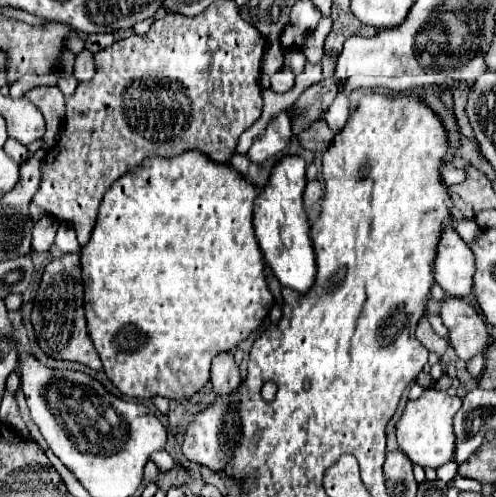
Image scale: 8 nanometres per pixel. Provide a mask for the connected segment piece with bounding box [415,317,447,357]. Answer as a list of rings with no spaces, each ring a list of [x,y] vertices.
[[[423,317],[423,319],[419,321],[419,327],[417,327],[417,333],[415,333],[415,335],[417,335],[419,343],[423,343],[423,347],[427,347],[429,351],[437,353],[439,357],[445,353],[447,341],[441,339],[441,337],[433,331],[433,327],[431,327],[429,321],[427,321],[427,317]]]

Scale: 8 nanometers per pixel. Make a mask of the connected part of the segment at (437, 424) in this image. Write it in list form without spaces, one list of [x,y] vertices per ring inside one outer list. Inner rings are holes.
[[[429,389],[417,401],[407,401],[401,419],[397,421],[397,443],[399,449],[421,467],[441,467],[447,461],[453,461],[455,435],[453,435],[453,417],[461,409],[461,399],[447,395],[445,391]]]

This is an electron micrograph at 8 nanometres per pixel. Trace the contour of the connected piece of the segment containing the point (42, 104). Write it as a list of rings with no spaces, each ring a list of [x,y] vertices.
[[[35,87],[23,95],[25,99],[31,99],[31,103],[43,113],[47,121],[47,133],[45,133],[45,147],[53,147],[53,143],[59,139],[59,129],[65,117],[65,101],[63,93],[57,87]]]

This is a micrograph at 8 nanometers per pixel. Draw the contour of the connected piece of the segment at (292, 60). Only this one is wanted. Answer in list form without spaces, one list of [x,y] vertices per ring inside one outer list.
[[[293,51],[293,53],[287,53],[287,59],[285,59],[285,65],[297,75],[297,73],[301,73],[303,71],[303,67],[305,67],[305,59],[303,59],[303,55],[301,55],[301,51]]]

